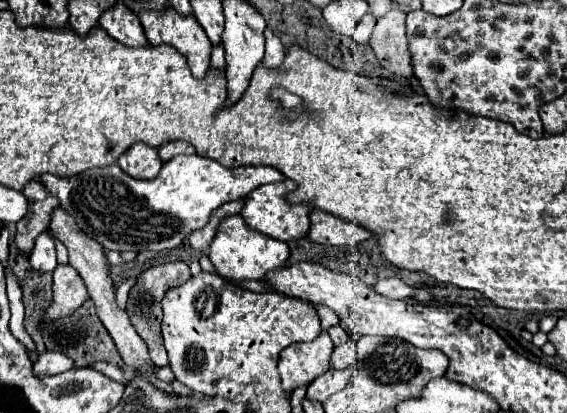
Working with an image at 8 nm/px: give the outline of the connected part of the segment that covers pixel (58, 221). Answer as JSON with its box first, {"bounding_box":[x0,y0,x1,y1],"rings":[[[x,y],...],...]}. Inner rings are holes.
{"bounding_box":[50,208,192,396],"rings":[[[56,208],[56,210],[54,210],[52,222],[50,222],[50,232],[68,248],[70,266],[74,266],[74,270],[82,276],[82,280],[84,280],[84,284],[86,284],[86,288],[88,288],[88,298],[94,302],[96,314],[98,314],[98,318],[102,320],[102,324],[104,324],[104,328],[108,330],[108,334],[112,336],[112,340],[114,340],[114,344],[116,344],[116,348],[118,348],[118,352],[120,352],[124,364],[126,364],[128,368],[132,368],[136,376],[142,376],[144,380],[150,380],[150,384],[154,384],[158,390],[162,390],[162,392],[166,392],[166,394],[174,394],[174,392],[176,392],[176,394],[184,394],[184,396],[192,394],[192,392],[188,392],[188,388],[186,388],[184,384],[180,384],[177,380],[168,384],[168,382],[162,382],[162,380],[156,378],[156,374],[154,374],[154,364],[152,364],[152,360],[150,360],[150,356],[148,356],[148,348],[146,348],[144,340],[136,334],[134,326],[130,324],[130,318],[128,318],[126,310],[124,310],[124,308],[118,308],[118,304],[116,304],[116,288],[114,288],[114,282],[112,282],[112,278],[110,278],[110,272],[108,272],[106,250],[104,250],[96,240],[92,240],[90,236],[86,236],[86,234],[78,228],[78,224],[74,224],[74,218],[72,218],[66,210],[62,210],[62,208]]]}

